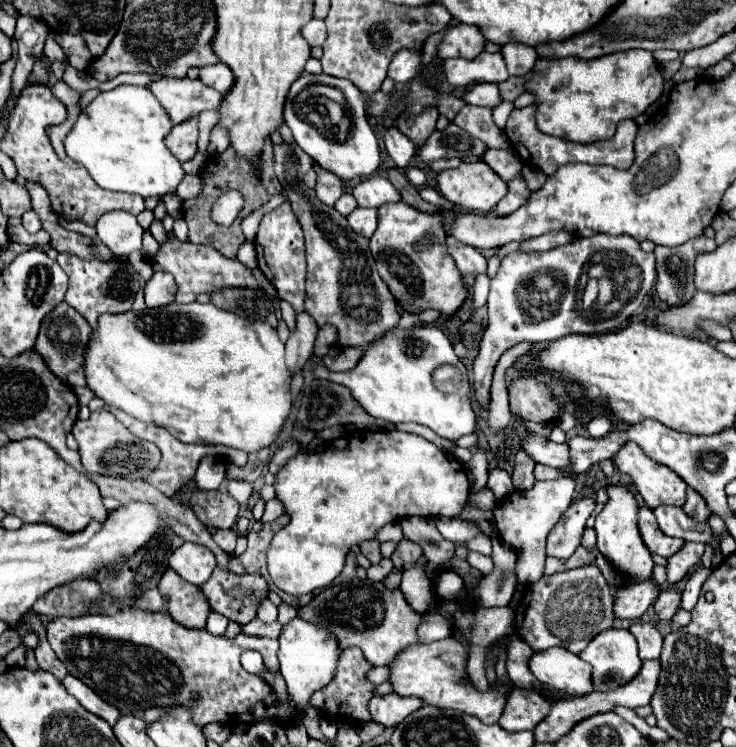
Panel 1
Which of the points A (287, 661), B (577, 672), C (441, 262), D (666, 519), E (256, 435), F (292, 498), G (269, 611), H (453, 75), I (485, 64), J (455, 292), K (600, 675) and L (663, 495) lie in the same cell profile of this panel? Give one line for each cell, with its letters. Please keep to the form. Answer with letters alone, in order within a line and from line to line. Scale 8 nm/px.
A
B
C J
D
E
F
G
H I
K
L

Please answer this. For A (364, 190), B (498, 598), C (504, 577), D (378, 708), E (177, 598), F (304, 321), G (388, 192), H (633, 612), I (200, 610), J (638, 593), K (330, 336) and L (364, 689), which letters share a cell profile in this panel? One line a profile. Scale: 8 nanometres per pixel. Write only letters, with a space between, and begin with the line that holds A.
A G
B C
D
E I
F
H J
K
L

